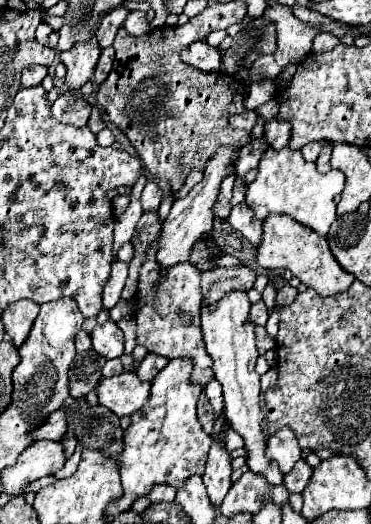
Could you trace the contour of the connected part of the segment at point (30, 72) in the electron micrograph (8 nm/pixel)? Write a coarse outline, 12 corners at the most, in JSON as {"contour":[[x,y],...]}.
{"contour":[[29,66],[21,86],[39,86],[47,76],[47,66]]}

